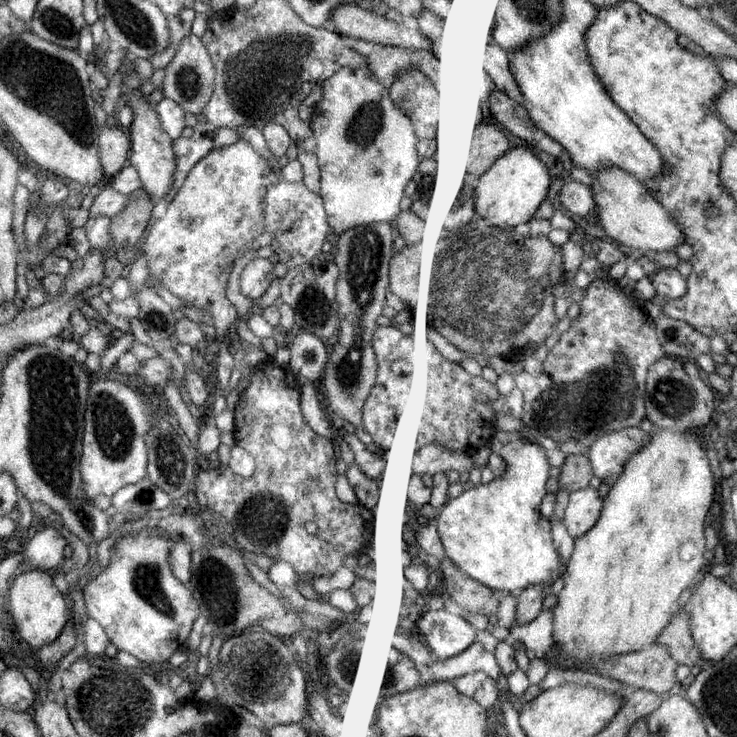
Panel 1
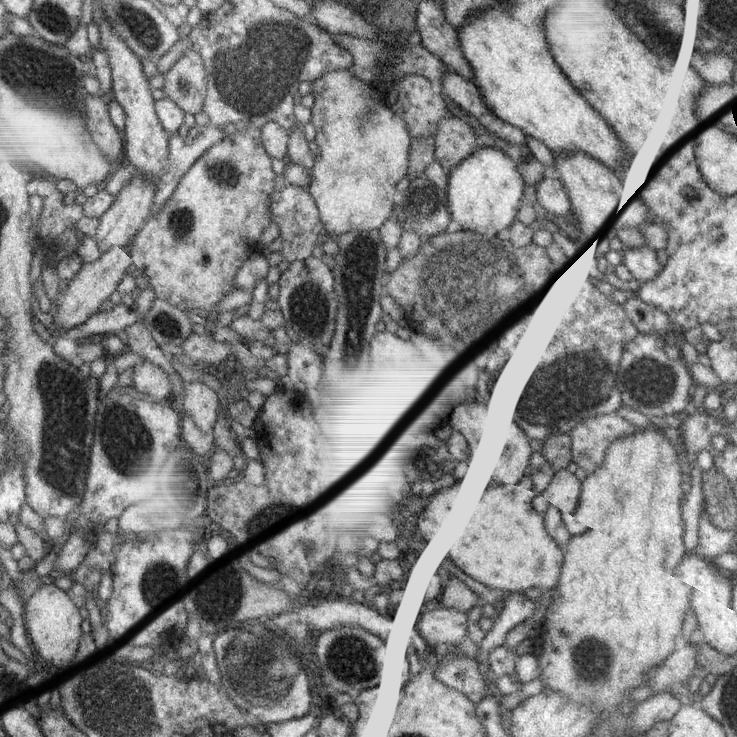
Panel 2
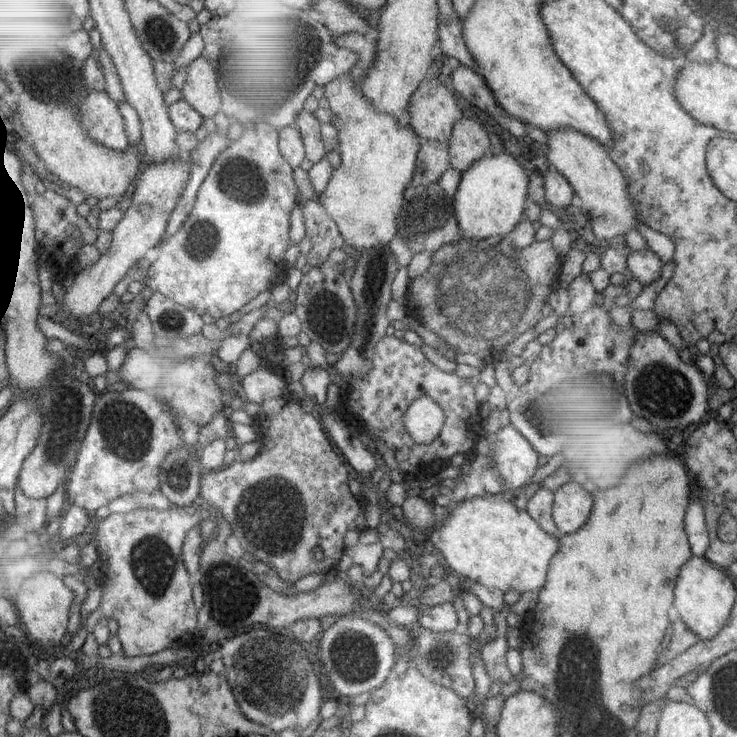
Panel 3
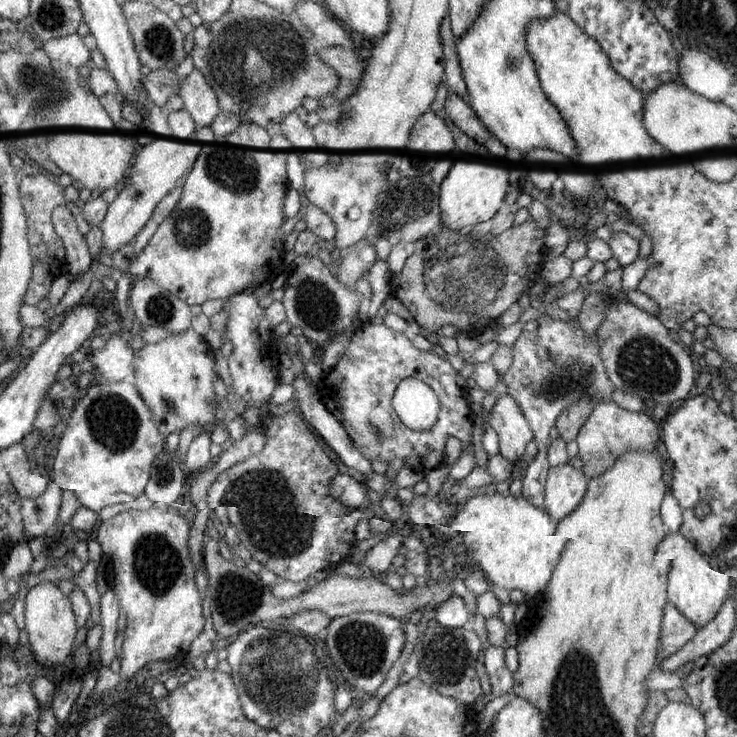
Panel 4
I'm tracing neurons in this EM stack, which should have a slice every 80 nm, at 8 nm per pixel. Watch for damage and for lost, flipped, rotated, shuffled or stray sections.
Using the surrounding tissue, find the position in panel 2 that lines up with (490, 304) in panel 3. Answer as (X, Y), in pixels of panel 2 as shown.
(486, 305)

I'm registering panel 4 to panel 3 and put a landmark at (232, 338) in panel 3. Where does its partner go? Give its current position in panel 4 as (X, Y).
(219, 327)

